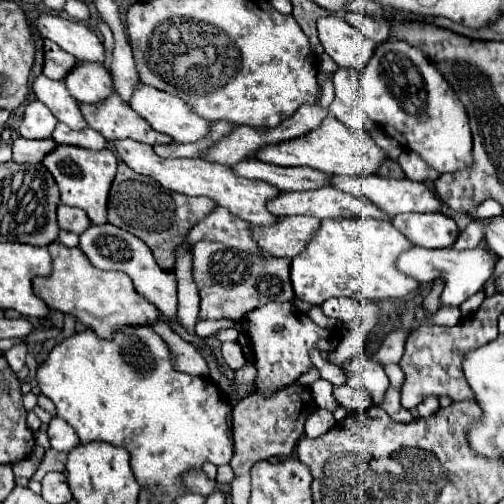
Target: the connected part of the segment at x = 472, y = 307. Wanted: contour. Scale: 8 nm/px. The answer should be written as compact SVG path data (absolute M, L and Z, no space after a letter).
M478 291L474 297L468 297L462 305L460 305L460 309L462 309L462 315L466 317L466 315L470 315L470 313L474 313L478 307L480 307L480 303L484 301L484 297L486 297L486 293L484 291Z

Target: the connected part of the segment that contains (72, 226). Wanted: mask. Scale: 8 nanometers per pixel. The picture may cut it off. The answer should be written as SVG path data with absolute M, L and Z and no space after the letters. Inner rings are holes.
M60 205L58 207L58 225L64 231L80 235L80 233L84 233L90 227L90 219L86 217L86 213L82 209Z

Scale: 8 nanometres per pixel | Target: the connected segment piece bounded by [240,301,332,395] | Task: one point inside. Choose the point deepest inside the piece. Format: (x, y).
(281, 357)

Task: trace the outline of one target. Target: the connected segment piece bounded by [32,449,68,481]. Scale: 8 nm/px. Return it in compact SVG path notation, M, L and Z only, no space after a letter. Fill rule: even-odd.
M48 449L46 455L44 455L44 461L40 465L40 469L36 471L36 475L32 479L40 481L46 473L50 471L64 471L64 465L66 465L66 453L60 453L60 451L54 451L54 449Z

